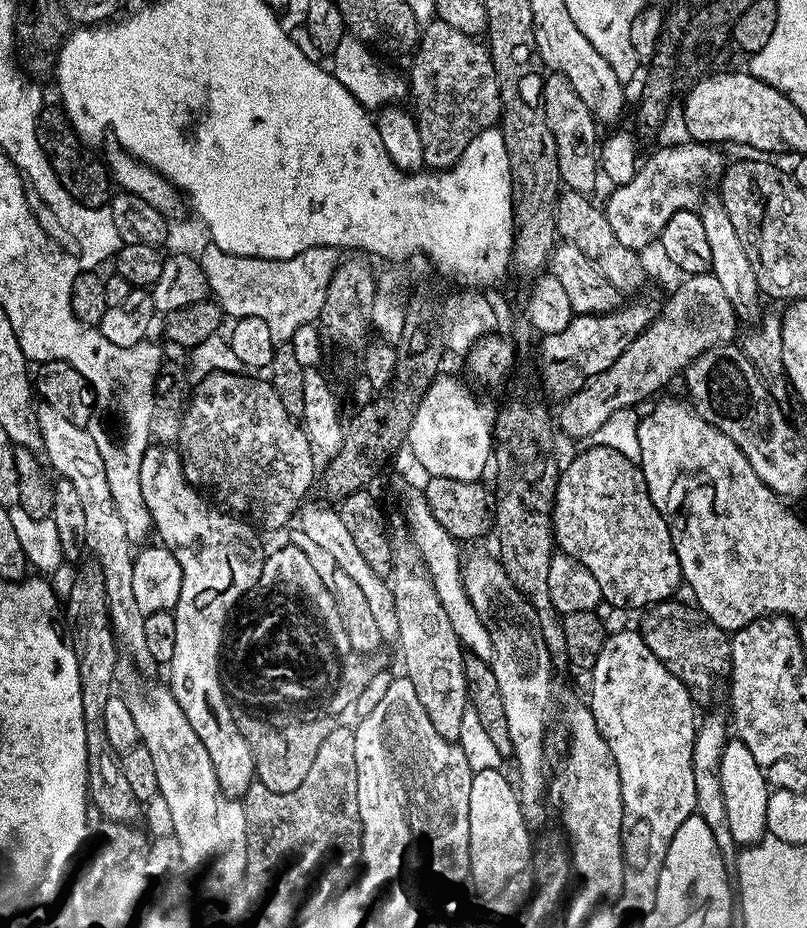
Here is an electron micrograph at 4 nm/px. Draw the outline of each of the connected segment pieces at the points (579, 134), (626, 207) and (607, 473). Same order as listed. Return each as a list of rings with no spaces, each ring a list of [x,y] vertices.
[[[552,74],[544,81],[544,105],[546,126],[554,134],[554,146],[558,146],[558,174],[561,185],[573,192],[592,194],[598,178],[598,138],[596,140],[596,117],[586,110],[586,102],[574,94],[574,86],[564,76]]]
[[[687,142],[673,148],[660,148],[648,161],[641,163],[626,185],[611,189],[612,197],[606,203],[608,221],[622,246],[645,250],[657,243],[660,231],[674,218],[676,212],[695,209],[701,203],[700,187],[704,176],[719,177],[726,167],[726,160],[719,156],[715,147]]]
[[[604,445],[585,447],[581,451],[565,468],[563,465],[556,482],[556,498],[552,505],[555,547],[594,574],[605,605],[644,610],[652,603],[675,597],[676,587],[682,584],[678,554],[670,530],[650,498],[637,461]]]

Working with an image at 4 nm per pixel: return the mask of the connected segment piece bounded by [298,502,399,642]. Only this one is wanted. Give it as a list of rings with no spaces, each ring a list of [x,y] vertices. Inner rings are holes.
[[[305,502],[300,506],[298,526],[317,546],[322,546],[334,557],[339,571],[346,573],[362,589],[362,594],[376,619],[381,641],[395,641],[399,637],[398,610],[394,604],[392,584],[385,577],[374,574],[374,570],[370,570],[369,563],[366,562],[366,558],[362,558],[362,553],[358,551],[358,545],[355,544],[353,536],[343,524],[339,511],[335,507],[327,508],[324,504]]]

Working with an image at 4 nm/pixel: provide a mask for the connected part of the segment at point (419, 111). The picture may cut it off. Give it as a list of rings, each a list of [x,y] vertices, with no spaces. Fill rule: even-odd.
[[[436,18],[423,27],[412,58],[412,69],[406,72],[407,87],[422,138],[424,168],[452,168],[475,136],[499,125],[500,87],[492,53],[483,39],[454,30],[454,26]]]

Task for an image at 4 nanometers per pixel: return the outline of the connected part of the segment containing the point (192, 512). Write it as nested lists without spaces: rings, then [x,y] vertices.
[[[153,443],[145,451],[141,468],[142,498],[148,507],[147,515],[152,518],[155,535],[160,535],[159,543],[171,550],[174,558],[178,558],[178,566],[182,566],[182,590],[178,594],[178,602],[174,609],[174,654],[167,661],[167,687],[172,697],[182,706],[186,714],[186,722],[194,726],[194,734],[198,734],[210,759],[214,764],[221,789],[228,797],[243,797],[248,787],[253,784],[256,767],[250,754],[250,746],[246,746],[246,738],[242,738],[242,730],[234,722],[233,705],[228,704],[228,696],[224,693],[222,678],[222,645],[224,640],[224,623],[228,620],[228,611],[260,583],[265,549],[260,549],[257,529],[249,521],[217,506],[207,504],[205,493],[195,488],[184,477],[184,467],[180,461],[180,453],[175,447],[163,448]]]

